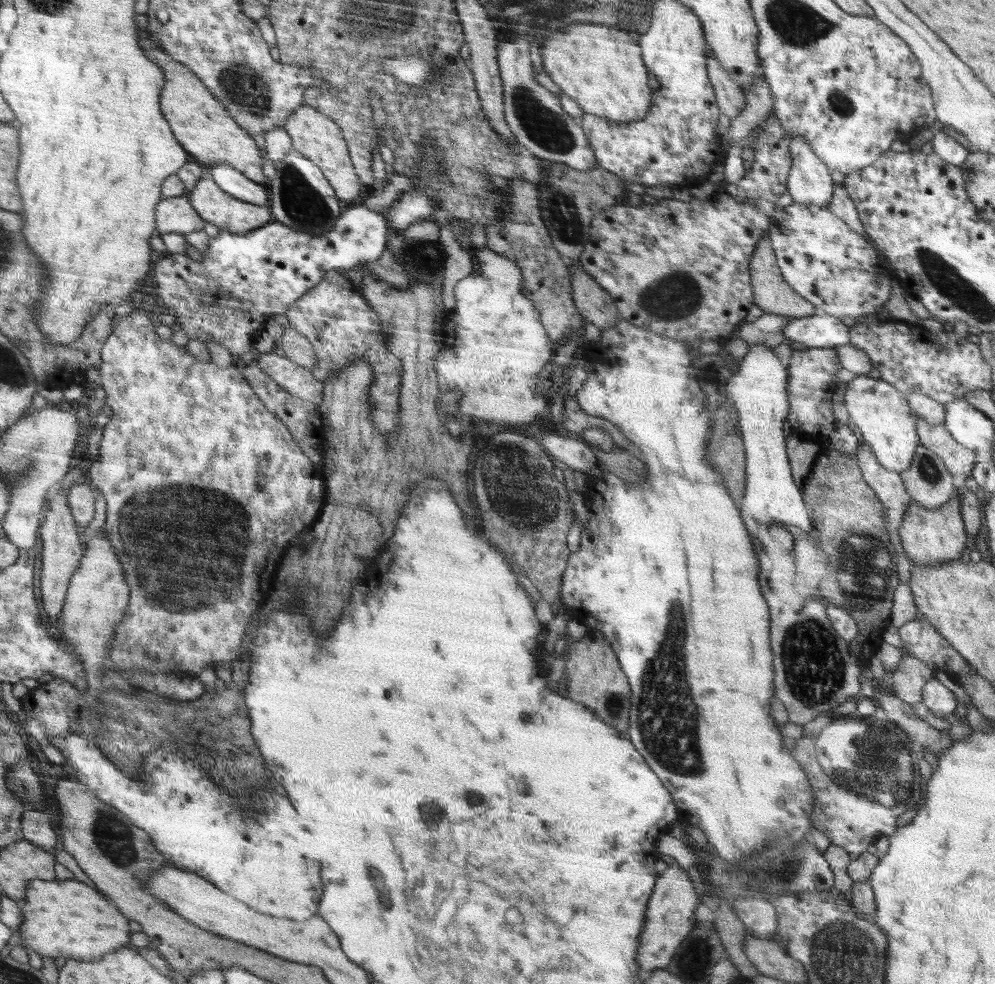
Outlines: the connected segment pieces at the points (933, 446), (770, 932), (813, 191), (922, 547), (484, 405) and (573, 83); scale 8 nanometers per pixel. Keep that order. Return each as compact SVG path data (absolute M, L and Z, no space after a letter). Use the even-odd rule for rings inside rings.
M923 418L917 419L919 444L935 452L952 475L955 488L965 485L967 477L971 476L976 457L971 448L958 444L943 424L928 424Z
M739 896L732 900L736 916L759 939L772 939L777 930L777 914L770 900L754 896Z
M802 138L791 140L789 152L792 166L787 178L787 191L793 202L827 208L835 187L829 168Z
M954 492L954 496L946 505L934 510L924 509L916 502L912 502L906 509L898 534L902 550L912 566L934 566L960 560L966 544L967 531L962 519L958 492Z
M473 247L469 249L469 254L472 259L472 272L458 281L454 289L454 296L456 298L455 308L450 313L449 319L449 340L447 347L445 347L436 361L436 370L440 373L440 376L444 376L446 384L452 390L460 391L463 394L460 404L460 413L470 415L471 417L482 418L486 422L502 422L506 427L518 427L520 424L531 423L536 420L536 416L540 416L544 410L546 410L547 402L545 398L538 398L536 394L536 378L540 374L540 370L544 368L544 364L552 358L552 342L551 337L546 336L542 324L540 324L541 314L533 302L530 302L524 294L520 294L520 286L523 286L524 274L521 271L520 266L515 262L512 262L509 258L504 258L499 255L496 251L490 250L488 247Z
M570 24L560 28L558 34L550 34L542 40L540 54L544 65L546 80L561 93L576 100L588 114L609 118L610 122L630 122L641 119L651 105L652 90L648 86L648 70L642 62L638 38L632 38L623 27L610 28L600 24Z

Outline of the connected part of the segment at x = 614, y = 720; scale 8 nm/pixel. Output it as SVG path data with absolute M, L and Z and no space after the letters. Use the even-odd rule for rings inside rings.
M587 630L580 641L569 643L565 655L567 657L565 676L570 680L566 696L572 698L574 702L582 702L590 706L590 710L596 710L596 714L600 714L600 718L604 718L608 726L624 732L628 728L631 690L627 676L620 668L616 653L611 649L611 643L598 631Z

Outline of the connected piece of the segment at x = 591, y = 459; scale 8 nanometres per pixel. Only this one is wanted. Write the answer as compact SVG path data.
M546 434L542 438L541 445L544 446L544 450L548 451L548 454L557 458L563 467L570 466L574 470L585 471L598 463L586 441L564 438L560 434Z

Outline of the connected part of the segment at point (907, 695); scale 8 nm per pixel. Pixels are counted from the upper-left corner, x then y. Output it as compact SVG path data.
M902 649L904 655L893 672L892 684L896 698L910 705L922 700L923 686L934 674L921 660Z

